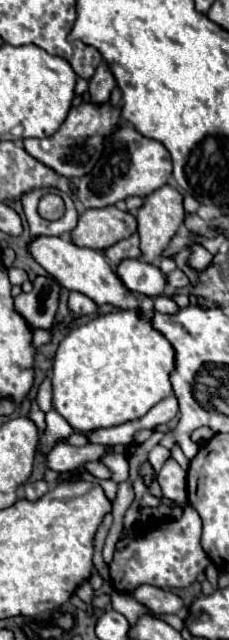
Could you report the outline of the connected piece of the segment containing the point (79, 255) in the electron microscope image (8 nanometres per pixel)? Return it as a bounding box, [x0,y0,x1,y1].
[31,237,139,311]

